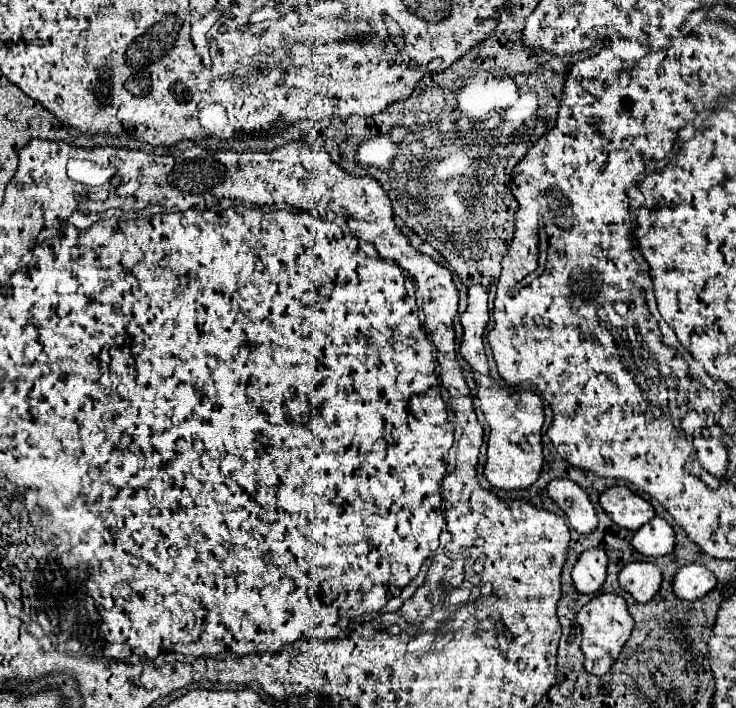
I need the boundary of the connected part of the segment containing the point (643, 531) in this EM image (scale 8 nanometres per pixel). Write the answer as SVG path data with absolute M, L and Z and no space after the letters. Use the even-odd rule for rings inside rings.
M653 517L649 523L645 523L641 529L633 533L631 545L645 557L663 557L673 551L675 545L673 527L665 519Z

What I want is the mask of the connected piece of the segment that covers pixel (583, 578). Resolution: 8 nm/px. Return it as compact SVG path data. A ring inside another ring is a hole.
M601 547L583 551L571 573L575 589L587 595L597 593L605 581L605 571L607 571L607 555Z

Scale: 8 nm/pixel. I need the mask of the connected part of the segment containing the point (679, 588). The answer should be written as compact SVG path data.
M685 565L673 577L673 593L679 599L695 601L715 587L715 575L703 565Z

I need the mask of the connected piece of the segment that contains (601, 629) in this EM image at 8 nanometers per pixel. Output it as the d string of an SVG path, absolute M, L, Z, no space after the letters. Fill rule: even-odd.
M601 593L595 599L591 599L587 605L581 607L581 611L577 613L577 621L583 629L581 651L585 655L585 669L589 673L609 673L613 661L619 657L619 653L635 625L633 617L627 611L625 601L615 593Z

